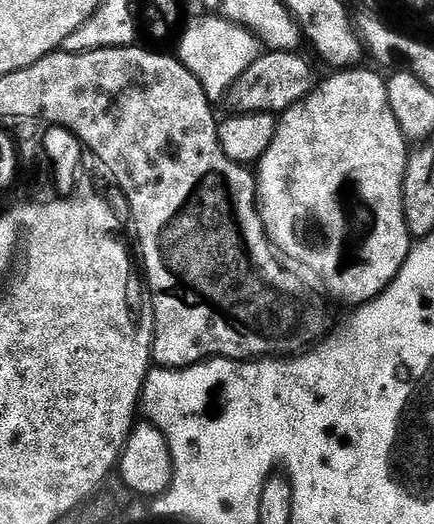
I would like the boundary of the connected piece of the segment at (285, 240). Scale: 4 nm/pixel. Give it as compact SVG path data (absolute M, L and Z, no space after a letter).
M352 67L332 72L328 81L320 80L311 93L293 107L289 107L278 118L273 143L265 151L264 157L257 162L257 204L262 215L263 225L267 229L267 237L273 243L282 246L285 255L298 262L306 262L316 273L324 274L324 279L335 293L354 298L357 306L379 296L384 289L391 286L392 279L401 271L405 259L411 253L413 238L407 230L405 211L403 210L403 184L409 156L409 141L404 137L387 98L387 83L381 76L370 73L364 67Z

